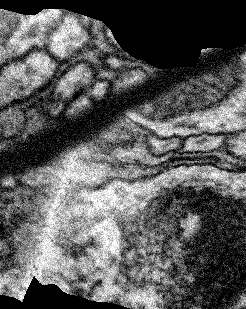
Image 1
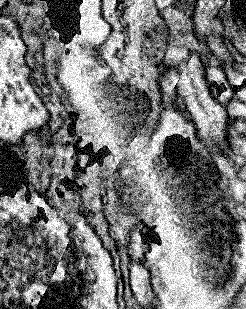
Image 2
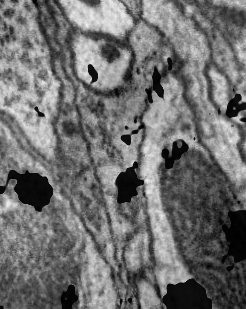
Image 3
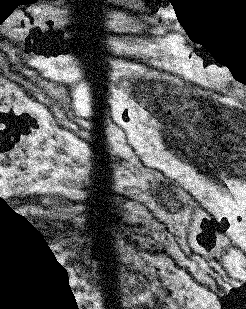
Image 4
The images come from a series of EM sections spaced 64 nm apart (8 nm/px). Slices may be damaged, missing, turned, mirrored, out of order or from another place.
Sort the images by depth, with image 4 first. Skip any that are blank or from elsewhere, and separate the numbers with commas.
4, 3, 2, 1

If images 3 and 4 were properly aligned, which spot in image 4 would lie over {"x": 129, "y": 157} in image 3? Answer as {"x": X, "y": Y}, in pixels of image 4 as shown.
{"x": 123, "y": 154}

